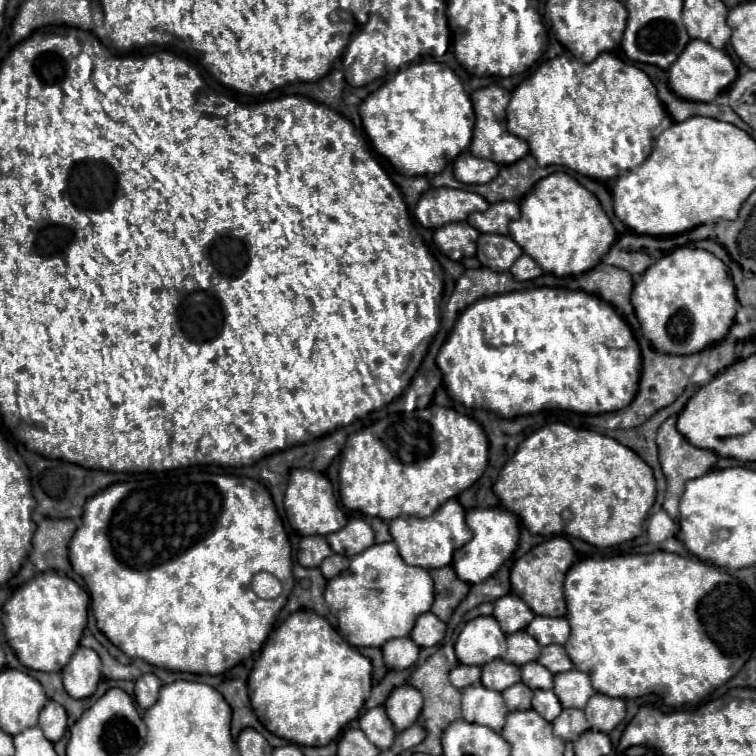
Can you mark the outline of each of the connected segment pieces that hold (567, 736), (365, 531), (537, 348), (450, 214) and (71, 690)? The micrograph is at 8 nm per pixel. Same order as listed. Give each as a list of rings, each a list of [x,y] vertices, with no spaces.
[[[562,709],[562,713],[552,721],[552,727],[554,735],[564,741],[576,741],[580,733],[590,729],[582,709]]]
[[[350,519],[344,529],[330,533],[326,539],[334,553],[354,557],[374,545],[374,531],[364,519]]]
[[[534,287],[534,289],[524,289],[524,291],[512,291],[512,293],[502,293],[502,295],[490,295],[478,299],[474,305],[466,307],[450,337],[442,345],[436,363],[444,375],[444,385],[448,395],[456,401],[462,403],[464,407],[470,409],[488,409],[498,413],[504,419],[512,419],[518,415],[528,415],[528,413],[538,413],[542,409],[574,409],[574,413],[588,413],[588,415],[600,415],[608,411],[618,411],[626,407],[638,389],[638,379],[640,379],[640,369],[642,369],[642,357],[640,357],[640,347],[626,325],[626,321],[616,313],[616,309],[606,303],[602,297],[586,293],[586,291],[572,291],[572,289],[560,289],[560,287]]]
[[[440,187],[440,189],[430,189],[422,195],[414,215],[422,227],[436,229],[436,227],[442,227],[444,223],[464,221],[474,211],[486,211],[488,205],[490,203],[478,193]]]
[[[78,647],[70,663],[62,669],[64,689],[70,697],[84,699],[90,697],[100,681],[100,657],[88,647]]]

